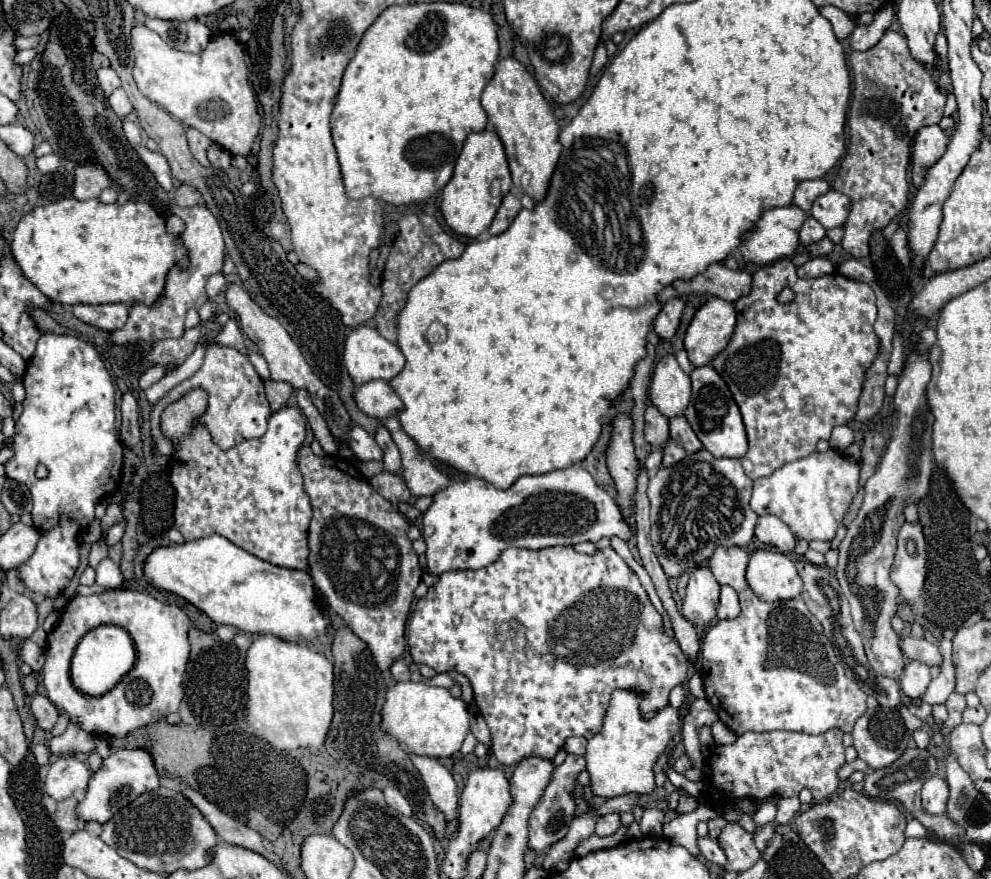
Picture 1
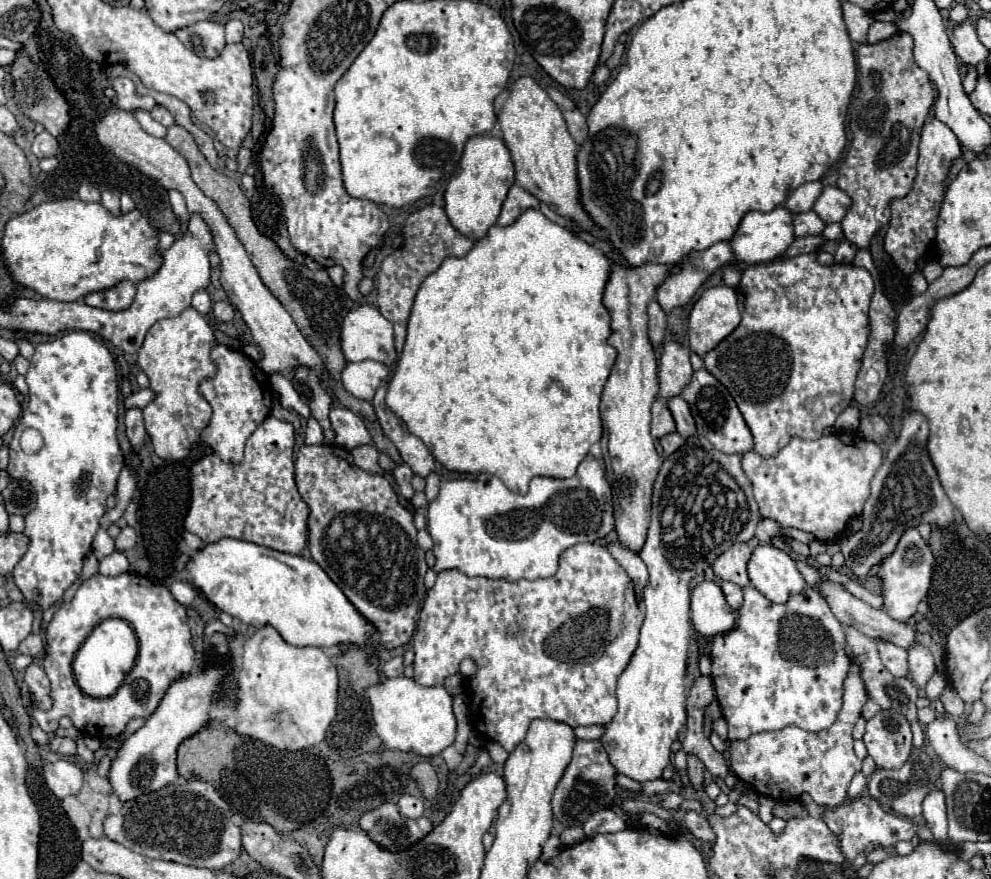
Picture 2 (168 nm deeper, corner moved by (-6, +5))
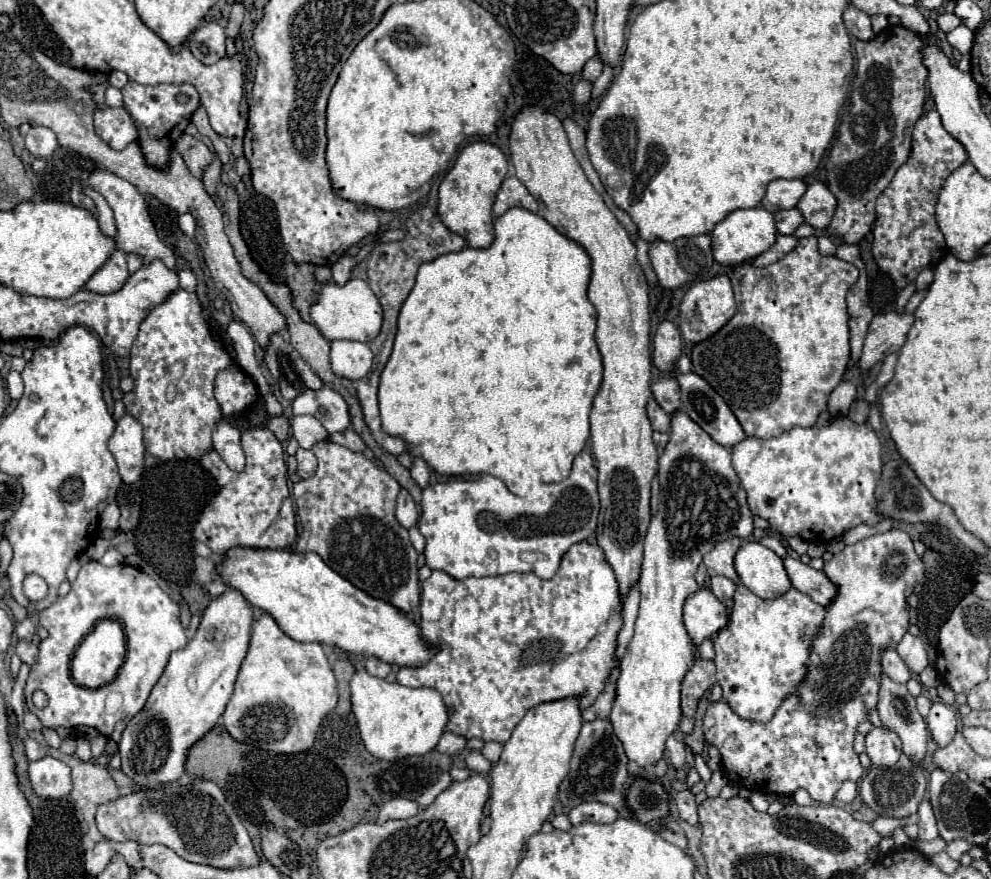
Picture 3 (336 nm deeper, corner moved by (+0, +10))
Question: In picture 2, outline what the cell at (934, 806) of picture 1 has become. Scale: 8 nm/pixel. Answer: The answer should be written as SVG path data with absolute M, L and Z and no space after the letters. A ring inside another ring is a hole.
M941 790L927 794L923 802L923 816L935 836L935 842L939 844L945 842L947 840L947 816L945 816L945 796Z

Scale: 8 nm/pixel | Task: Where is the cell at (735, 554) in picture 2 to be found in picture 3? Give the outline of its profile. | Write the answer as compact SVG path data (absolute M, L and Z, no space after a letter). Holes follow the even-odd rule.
M737 537L717 543L715 549L703 557L703 563L705 563L709 575L723 575L737 583L739 575L735 571L733 559L735 559L735 553L739 547L741 547L741 539L737 539Z

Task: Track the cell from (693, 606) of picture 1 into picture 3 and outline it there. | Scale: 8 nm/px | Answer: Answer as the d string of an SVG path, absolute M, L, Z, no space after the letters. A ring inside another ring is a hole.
M699 589L691 597L687 597L683 619L685 629L695 645L699 645L703 639L713 637L729 623L727 607L713 595L711 589Z

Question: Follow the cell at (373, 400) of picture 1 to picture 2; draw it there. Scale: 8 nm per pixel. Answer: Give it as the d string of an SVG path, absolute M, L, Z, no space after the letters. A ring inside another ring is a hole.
M363 360L363 362L347 362L341 372L341 382L347 392L351 392L355 398L371 400L377 386L383 378L387 378L389 370L385 364L375 360Z

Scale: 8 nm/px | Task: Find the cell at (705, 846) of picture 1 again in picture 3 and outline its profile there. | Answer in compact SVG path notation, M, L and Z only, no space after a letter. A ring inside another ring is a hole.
M679 791L675 795L675 805L679 811L679 817L683 821L687 821L689 825L699 825L699 817L697 817L697 803L695 797L689 791Z

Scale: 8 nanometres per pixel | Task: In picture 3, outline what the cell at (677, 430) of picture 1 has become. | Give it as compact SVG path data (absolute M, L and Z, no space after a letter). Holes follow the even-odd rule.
M663 375L661 379L657 379L653 383L653 397L659 401L667 415L673 415L675 411L681 409L681 389L675 377Z

